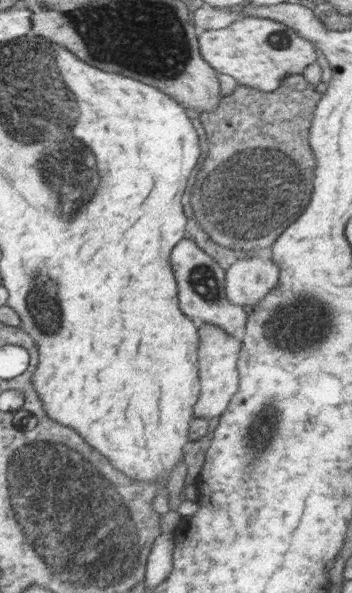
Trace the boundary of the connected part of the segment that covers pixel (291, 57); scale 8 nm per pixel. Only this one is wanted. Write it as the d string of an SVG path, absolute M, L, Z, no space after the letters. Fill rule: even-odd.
M242 17L224 29L199 32L200 53L204 61L220 73L232 75L242 86L261 92L278 89L289 75L302 74L308 65L317 62L318 51L314 42L300 37L283 23L262 17Z

